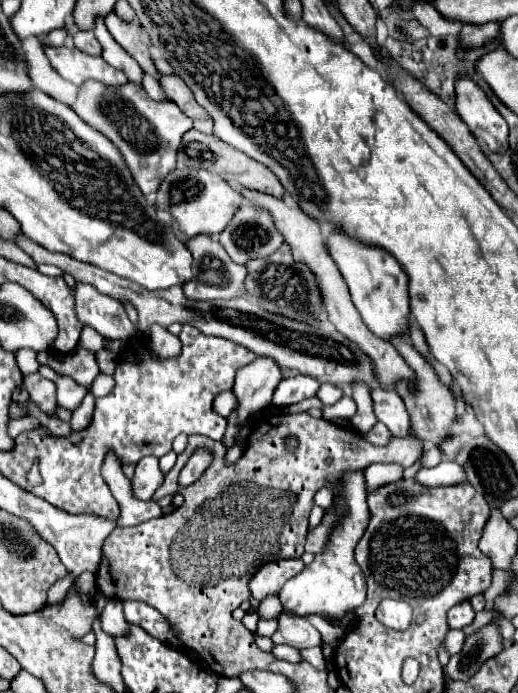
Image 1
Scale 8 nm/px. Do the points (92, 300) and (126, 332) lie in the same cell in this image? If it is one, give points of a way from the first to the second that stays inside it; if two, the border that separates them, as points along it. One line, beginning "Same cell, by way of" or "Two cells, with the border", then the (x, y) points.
Same cell, by way of (97, 318)

